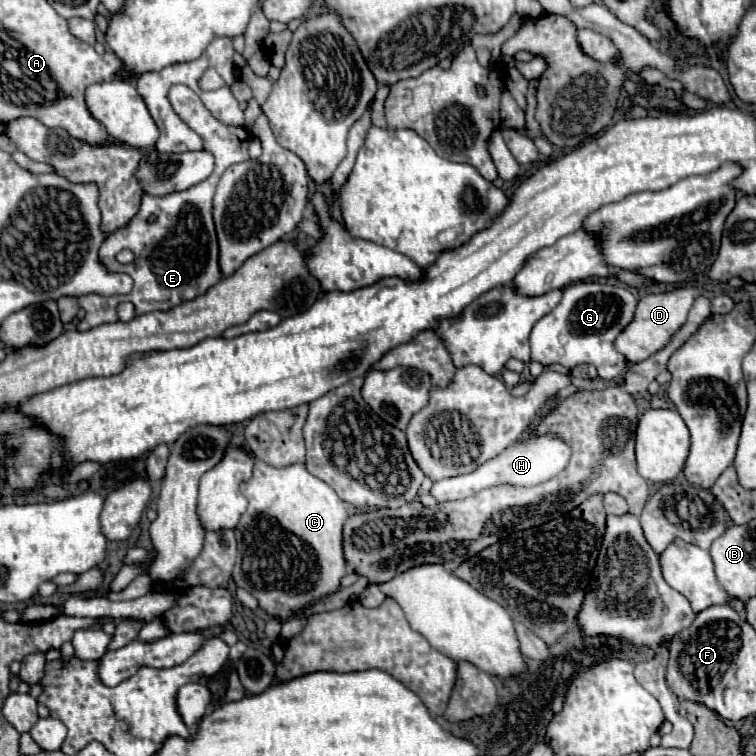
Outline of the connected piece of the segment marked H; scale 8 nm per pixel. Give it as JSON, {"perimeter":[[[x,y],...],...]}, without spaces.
{"perimeter":[[[545,434],[545,436],[531,436],[527,440],[517,440],[513,442],[509,448],[505,448],[499,456],[487,460],[485,464],[481,464],[477,470],[463,474],[463,476],[455,476],[455,478],[445,478],[441,482],[435,482],[431,488],[431,494],[443,502],[443,500],[457,500],[457,498],[467,498],[475,492],[481,492],[485,488],[493,488],[493,486],[537,486],[543,484],[551,478],[555,478],[561,470],[565,470],[567,462],[571,458],[571,446],[557,434]]]}

